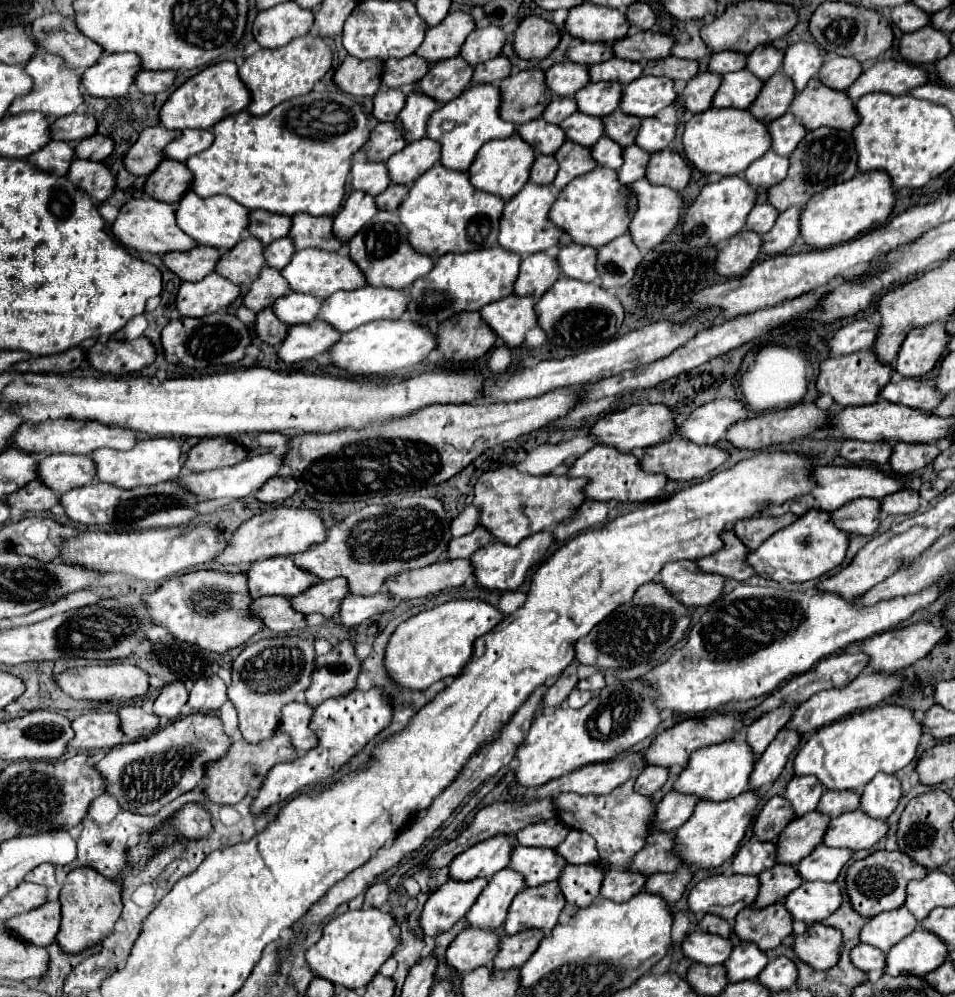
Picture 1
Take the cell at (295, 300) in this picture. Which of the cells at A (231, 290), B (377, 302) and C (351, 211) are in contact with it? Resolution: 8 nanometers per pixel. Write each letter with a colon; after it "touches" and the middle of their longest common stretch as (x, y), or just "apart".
A: apart
B: touches (318, 309)
C: apart

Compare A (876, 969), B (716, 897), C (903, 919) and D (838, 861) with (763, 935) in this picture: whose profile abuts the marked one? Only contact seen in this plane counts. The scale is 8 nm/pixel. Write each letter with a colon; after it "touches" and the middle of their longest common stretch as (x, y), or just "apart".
A: apart
B: touches (738, 913)
C: apart
D: apart

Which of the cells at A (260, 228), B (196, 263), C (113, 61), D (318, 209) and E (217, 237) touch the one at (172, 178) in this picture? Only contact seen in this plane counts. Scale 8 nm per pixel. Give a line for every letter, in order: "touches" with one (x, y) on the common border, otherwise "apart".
A: apart
B: apart
C: apart
D: touches (190, 173)
E: touches (183, 195)

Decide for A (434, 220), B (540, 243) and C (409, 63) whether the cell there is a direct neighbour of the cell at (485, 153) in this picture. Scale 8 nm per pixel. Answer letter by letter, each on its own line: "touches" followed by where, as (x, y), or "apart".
A: touches (482, 190)
B: touches (516, 193)
C: apart

